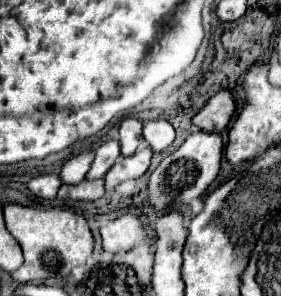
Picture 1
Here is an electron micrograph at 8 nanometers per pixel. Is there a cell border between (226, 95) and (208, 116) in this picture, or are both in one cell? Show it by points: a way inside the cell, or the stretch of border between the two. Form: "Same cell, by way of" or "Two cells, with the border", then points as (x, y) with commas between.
Same cell, by way of (216, 105)

